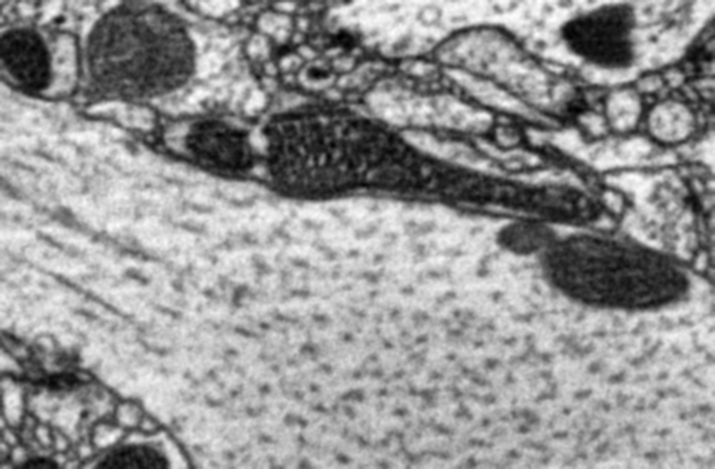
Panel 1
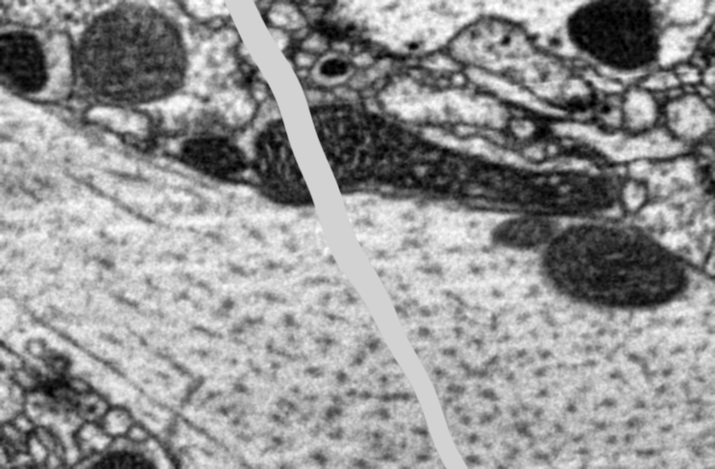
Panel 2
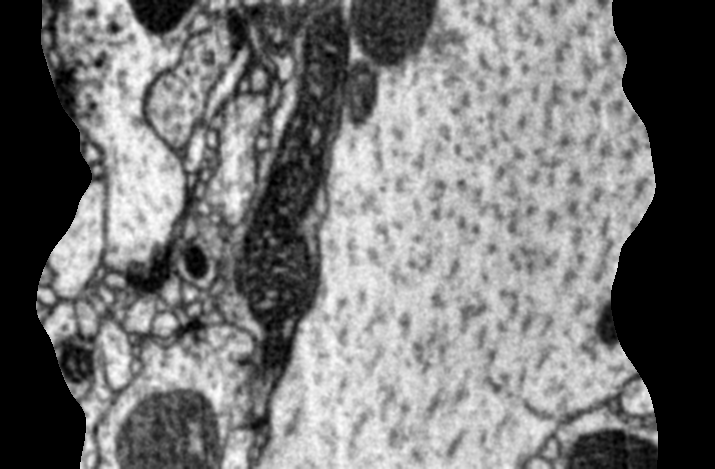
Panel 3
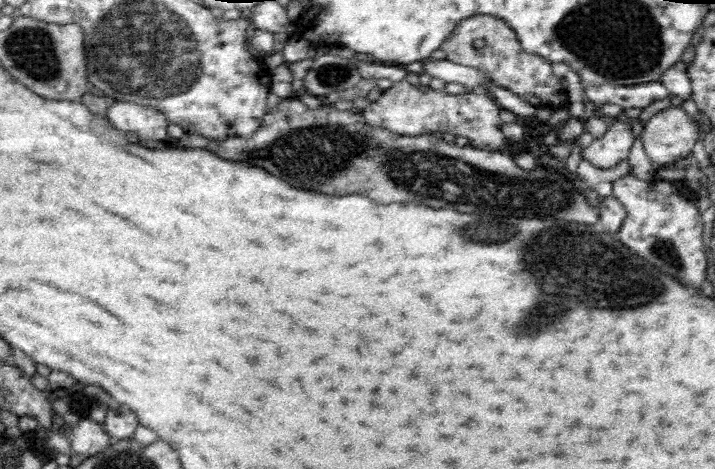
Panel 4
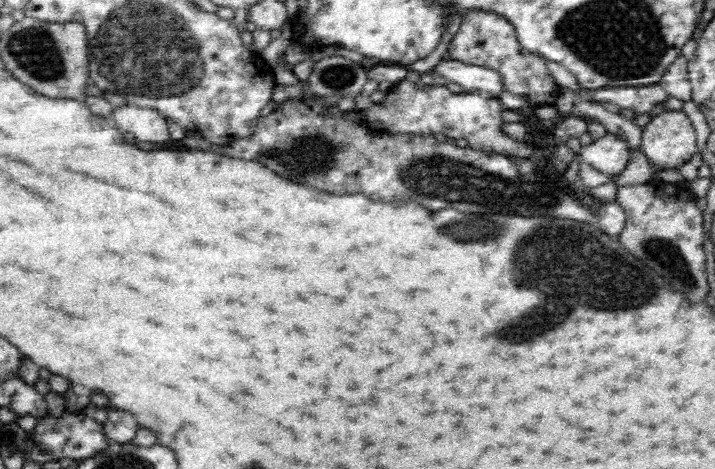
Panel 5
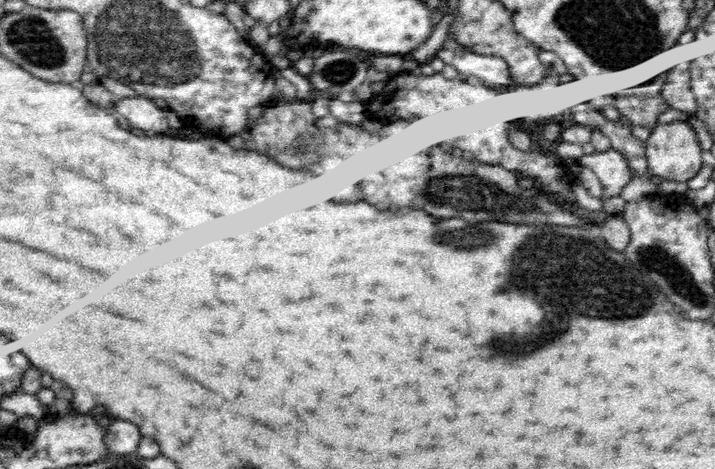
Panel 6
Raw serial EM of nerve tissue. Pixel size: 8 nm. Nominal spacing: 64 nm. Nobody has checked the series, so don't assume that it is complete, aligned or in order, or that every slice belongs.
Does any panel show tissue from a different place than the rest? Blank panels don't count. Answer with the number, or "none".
none

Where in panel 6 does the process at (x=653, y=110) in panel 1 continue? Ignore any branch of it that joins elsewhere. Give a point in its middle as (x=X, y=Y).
(x=673, y=152)

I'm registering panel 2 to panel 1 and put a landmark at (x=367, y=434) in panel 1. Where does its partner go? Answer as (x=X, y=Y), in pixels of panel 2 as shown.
(x=357, y=439)

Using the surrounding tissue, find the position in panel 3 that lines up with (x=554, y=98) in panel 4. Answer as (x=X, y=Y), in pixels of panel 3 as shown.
(x=225, y=35)

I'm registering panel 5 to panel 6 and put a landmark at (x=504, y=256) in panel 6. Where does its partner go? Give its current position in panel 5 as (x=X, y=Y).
(x=500, y=247)

